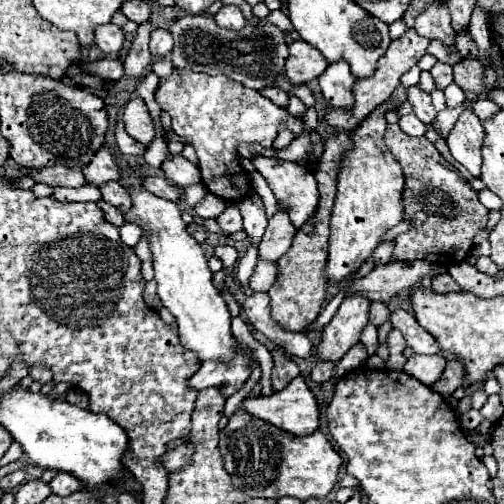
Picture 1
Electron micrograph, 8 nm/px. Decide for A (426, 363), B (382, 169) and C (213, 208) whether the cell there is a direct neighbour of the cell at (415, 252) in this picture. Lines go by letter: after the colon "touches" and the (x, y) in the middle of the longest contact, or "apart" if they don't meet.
A: apart
B: touches (400, 168)
C: apart

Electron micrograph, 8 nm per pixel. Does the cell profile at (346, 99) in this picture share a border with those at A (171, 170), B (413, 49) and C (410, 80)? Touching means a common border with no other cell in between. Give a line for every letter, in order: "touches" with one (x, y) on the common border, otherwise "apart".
A: apart
B: touches (353, 100)
C: apart

